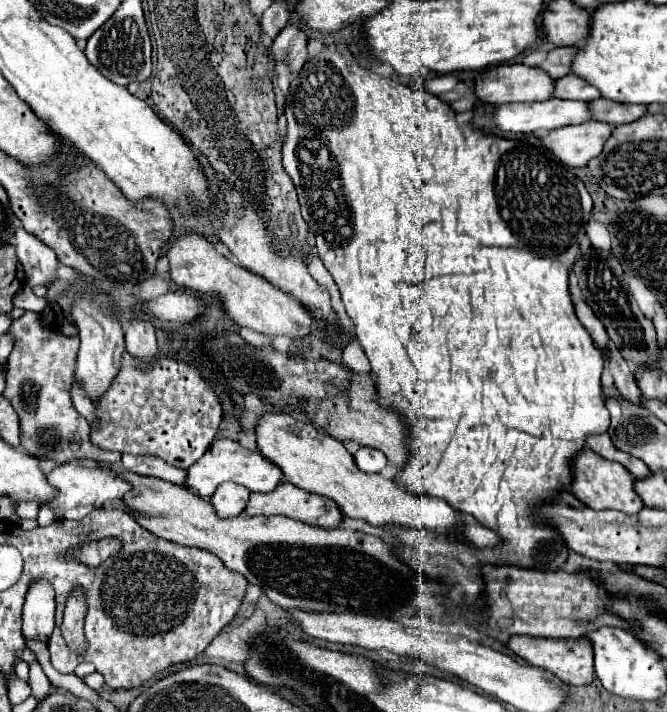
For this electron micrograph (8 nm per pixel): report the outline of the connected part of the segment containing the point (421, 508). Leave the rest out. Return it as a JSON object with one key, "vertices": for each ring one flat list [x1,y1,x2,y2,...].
{"vertices":[[269,411,259,417,255,431,257,431,259,451,269,461,273,461,283,469,283,475,289,483,309,493,317,493,333,499,345,517,363,519,377,527,401,525,401,527,427,527,439,533,455,531,475,547,493,547,499,541,499,537,493,531,475,523,473,517,459,515,443,499,417,497,401,489,393,479,385,479,379,473,377,475,361,473,353,457,349,455,349,451,343,447,343,443,319,431,305,417,293,417,287,413]]}

